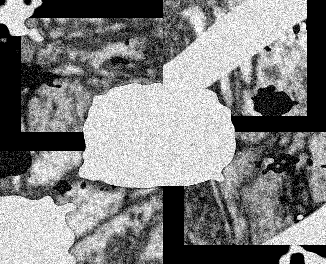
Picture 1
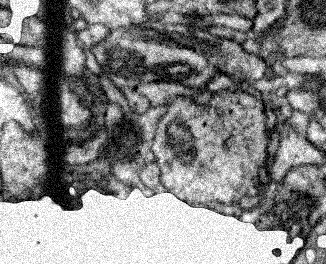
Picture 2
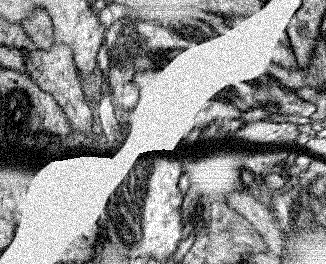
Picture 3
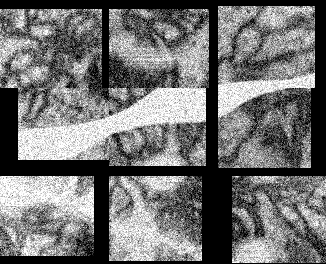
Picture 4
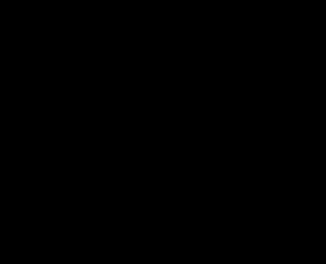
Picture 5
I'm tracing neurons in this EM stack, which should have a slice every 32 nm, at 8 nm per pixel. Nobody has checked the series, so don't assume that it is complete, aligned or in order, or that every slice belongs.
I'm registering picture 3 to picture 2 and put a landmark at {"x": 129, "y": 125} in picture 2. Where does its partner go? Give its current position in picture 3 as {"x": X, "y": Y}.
{"x": 122, "y": 124}

